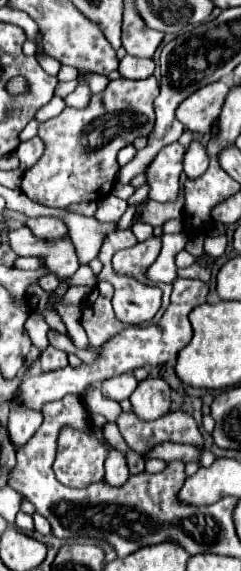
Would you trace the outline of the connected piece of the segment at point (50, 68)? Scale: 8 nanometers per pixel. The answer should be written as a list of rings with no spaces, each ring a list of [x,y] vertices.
[[[39,44],[39,55],[37,56],[37,60],[45,72],[51,76],[57,76],[61,63],[48,55],[45,50],[43,50],[42,44]]]

